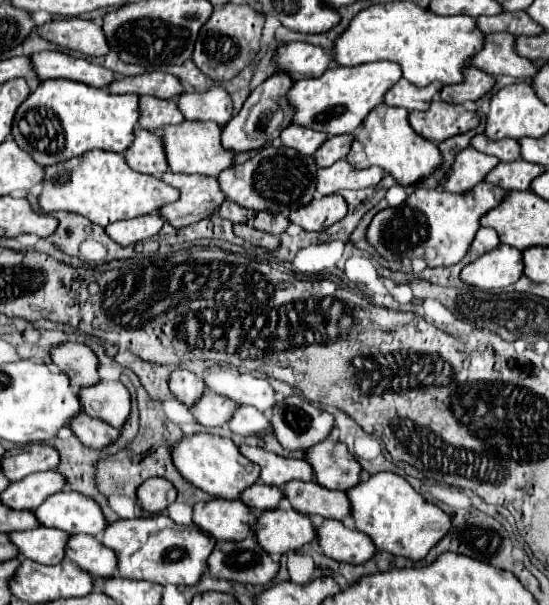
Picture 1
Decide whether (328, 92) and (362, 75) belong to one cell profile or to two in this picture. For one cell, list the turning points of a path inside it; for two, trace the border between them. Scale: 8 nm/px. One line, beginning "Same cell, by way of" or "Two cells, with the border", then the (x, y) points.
Same cell, by way of (345, 85)

